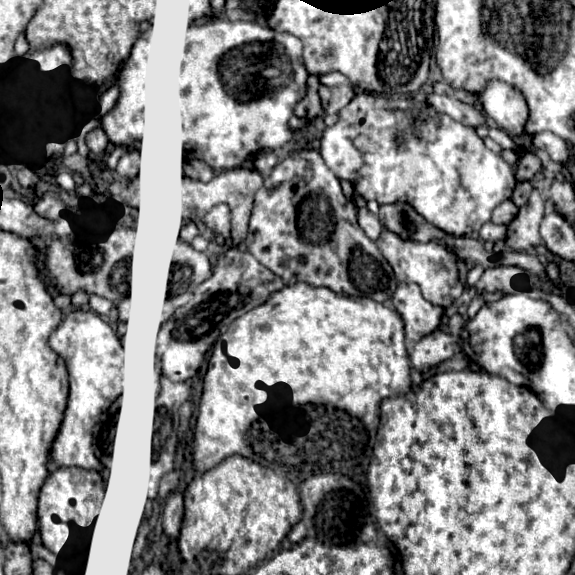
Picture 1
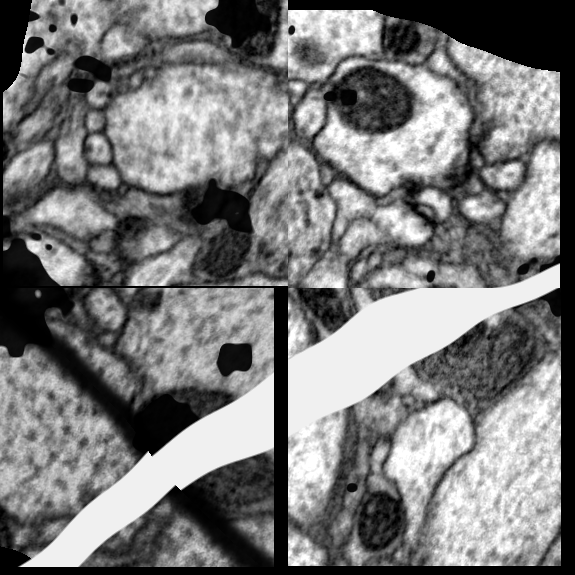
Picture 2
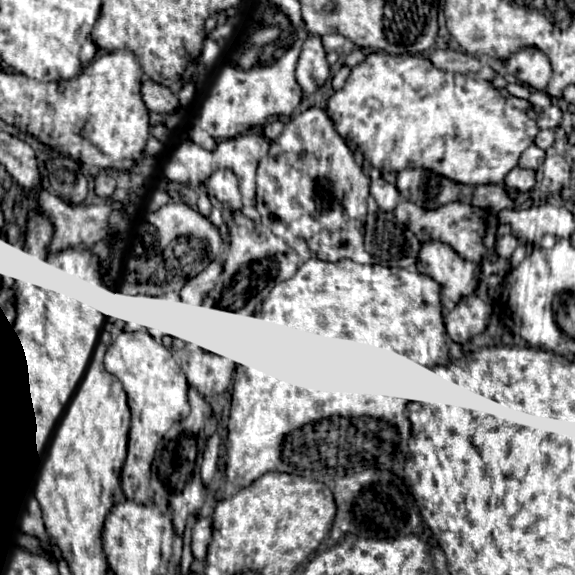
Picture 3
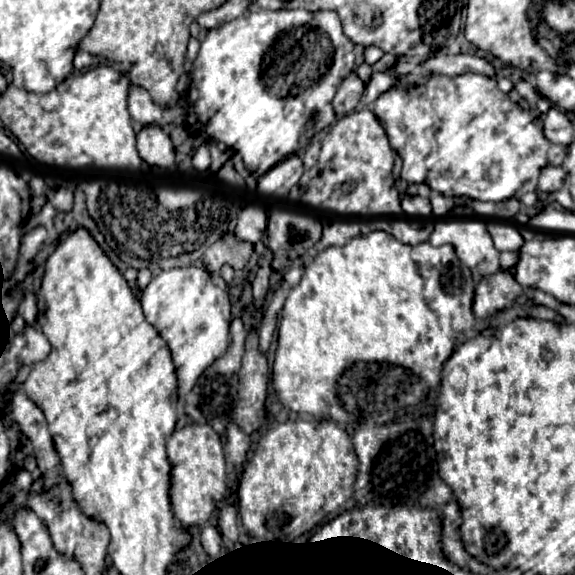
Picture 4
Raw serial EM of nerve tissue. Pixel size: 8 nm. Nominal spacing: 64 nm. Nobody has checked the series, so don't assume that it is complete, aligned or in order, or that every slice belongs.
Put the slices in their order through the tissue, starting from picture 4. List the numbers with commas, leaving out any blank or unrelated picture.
4, 2, 3, 1

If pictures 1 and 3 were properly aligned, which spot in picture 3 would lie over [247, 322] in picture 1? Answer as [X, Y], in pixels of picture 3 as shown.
[276, 293]

